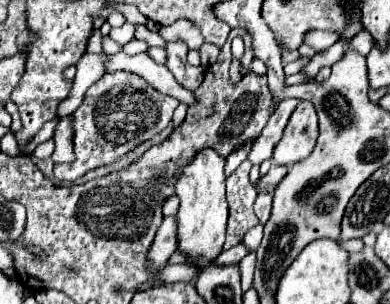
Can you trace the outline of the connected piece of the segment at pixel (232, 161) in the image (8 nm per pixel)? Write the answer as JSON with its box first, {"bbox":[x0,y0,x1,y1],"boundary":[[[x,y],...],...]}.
{"bbox":[226,140,254,176],"boundary":[[[254,140],[248,142],[248,146],[242,146],[240,150],[234,150],[234,152],[226,158],[226,176],[230,176],[230,174],[240,166],[240,162],[244,160],[244,152],[248,152],[248,150],[252,148],[252,144],[254,144]]]}

